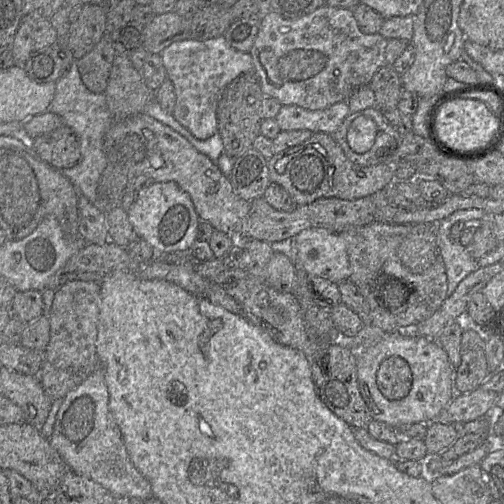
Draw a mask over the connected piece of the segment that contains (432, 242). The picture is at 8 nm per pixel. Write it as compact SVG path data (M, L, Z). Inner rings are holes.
M437 223L414 224L398 248L402 264L415 274L427 270L437 256Z

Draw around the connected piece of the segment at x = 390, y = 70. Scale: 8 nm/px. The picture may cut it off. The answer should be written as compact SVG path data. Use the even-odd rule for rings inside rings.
M384 64L374 74L370 87L375 95L375 106L381 111L397 107L402 94L401 75L392 65Z

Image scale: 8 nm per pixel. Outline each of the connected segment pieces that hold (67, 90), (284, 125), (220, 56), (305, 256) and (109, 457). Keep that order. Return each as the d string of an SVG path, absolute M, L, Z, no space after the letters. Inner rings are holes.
M76 61L71 64L67 73L56 82L54 97L48 111L59 115L64 124L70 127L79 137L81 157L78 163L70 168L59 169L75 186L79 194L84 195L91 203L97 199L97 185L100 176L108 164L103 149L103 141L112 121L104 94L91 92L83 83Z
M347 101L326 109L309 110L296 105L282 105L275 117L282 131L309 130L333 134L350 114Z
M224 35L208 40L188 38L176 41L161 53L167 78L172 81L176 94L175 119L196 138L205 140L218 133L217 106L226 86L240 74L253 70L249 52L232 48Z
M324 228L302 230L293 239L297 259L309 276L340 283L349 280L351 265L345 241Z
M101 367L65 395L49 442L68 469L99 483L115 497L135 497L145 501L152 496L151 485L132 463L119 426L110 412L109 393Z

